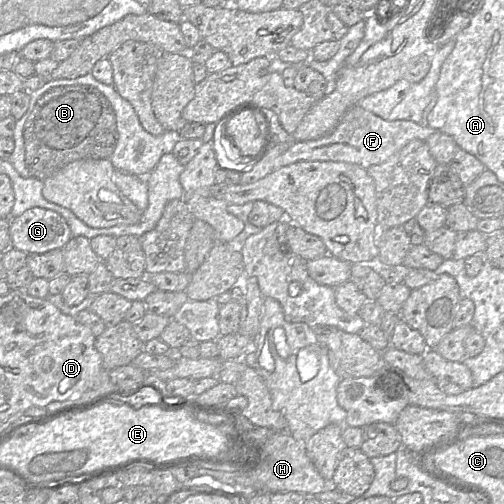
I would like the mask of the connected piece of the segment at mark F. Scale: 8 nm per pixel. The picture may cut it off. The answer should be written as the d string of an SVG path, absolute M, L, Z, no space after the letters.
M355 105L341 117L335 128L323 137L293 141L275 160L275 169L302 161L335 161L356 164L364 169L385 162L413 140L425 141L434 129L407 120L390 121Z

